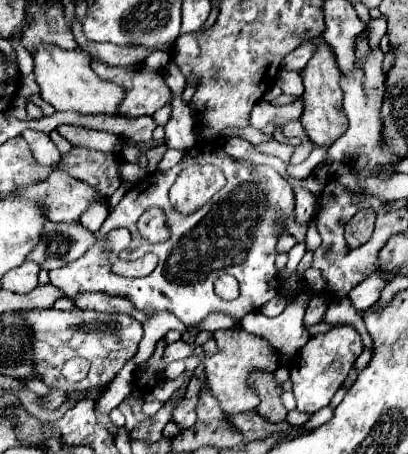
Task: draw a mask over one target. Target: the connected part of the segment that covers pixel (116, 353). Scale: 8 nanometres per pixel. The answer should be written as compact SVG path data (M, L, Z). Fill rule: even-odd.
M22 310L20 316L26 320L28 328L32 330L32 362L36 364L36 378L40 378L48 388L50 394L42 396L42 404L48 410L60 408L72 392L86 392L96 388L106 388L122 366L136 354L136 344L142 338L142 324L136 322L128 314L108 314L96 310ZM82 356L90 362L88 376L76 384L68 382L62 376L62 366L66 360Z

